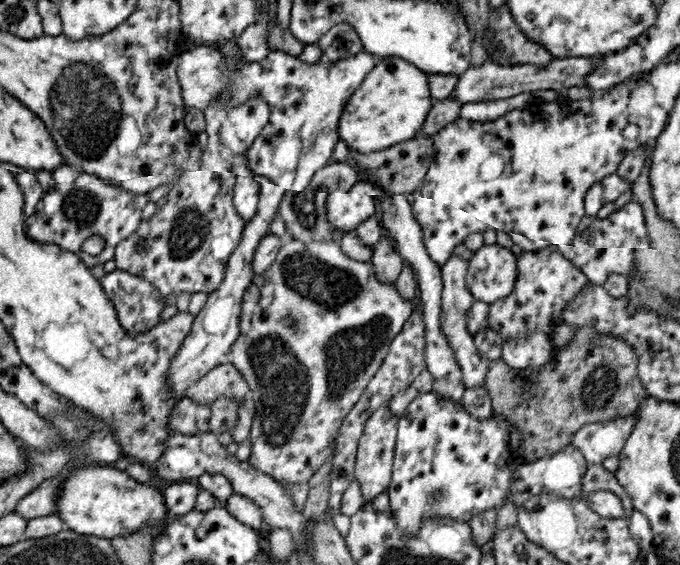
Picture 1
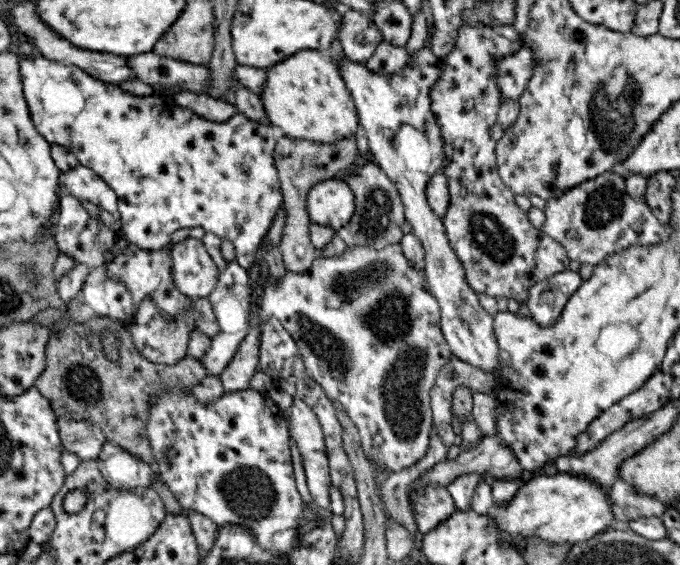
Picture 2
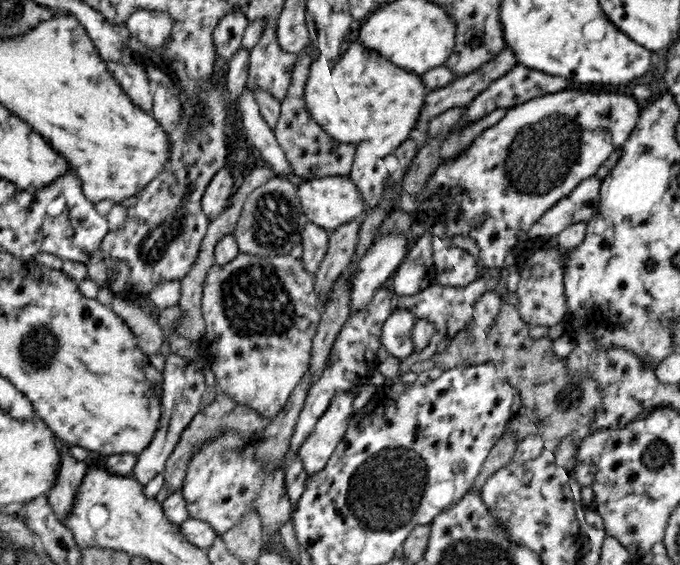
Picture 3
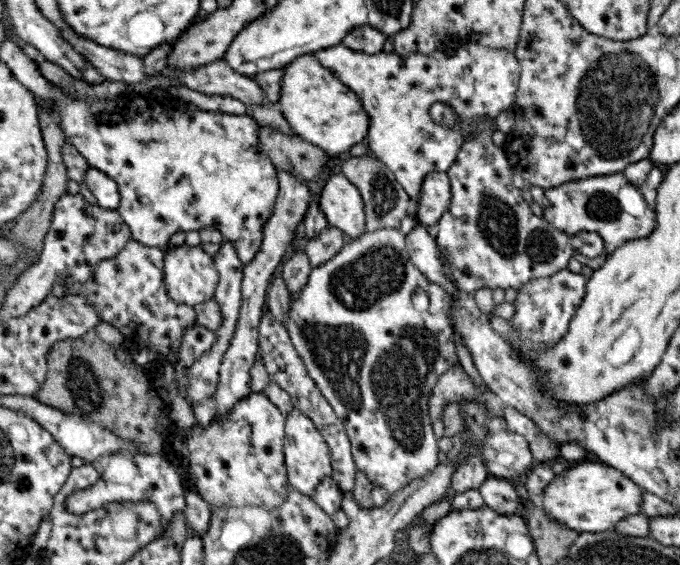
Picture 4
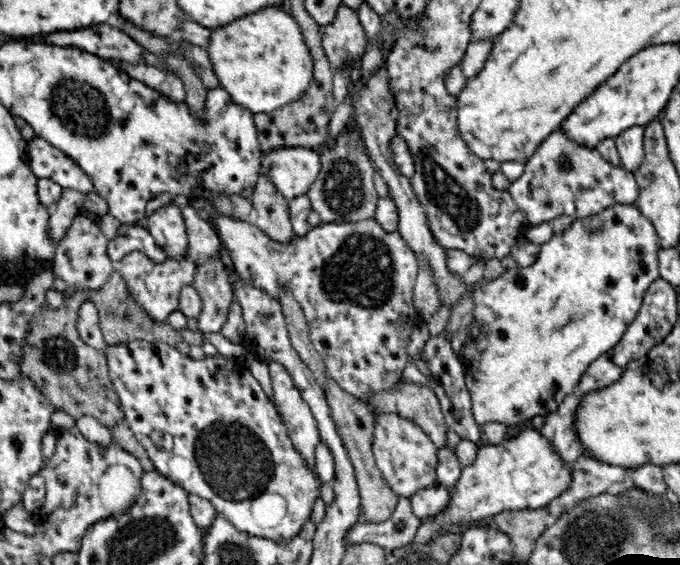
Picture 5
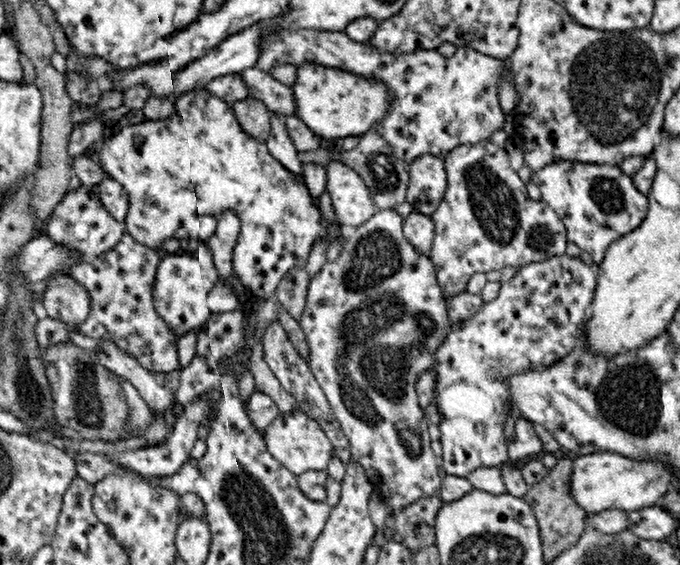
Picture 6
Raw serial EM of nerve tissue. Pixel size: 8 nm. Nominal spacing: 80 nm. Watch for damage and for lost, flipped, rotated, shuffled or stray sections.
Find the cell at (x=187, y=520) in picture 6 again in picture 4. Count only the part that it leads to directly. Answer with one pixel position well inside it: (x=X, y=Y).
(x=191, y=558)

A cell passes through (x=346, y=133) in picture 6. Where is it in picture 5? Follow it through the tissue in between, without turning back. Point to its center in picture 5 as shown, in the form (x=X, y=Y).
(x=261, y=61)

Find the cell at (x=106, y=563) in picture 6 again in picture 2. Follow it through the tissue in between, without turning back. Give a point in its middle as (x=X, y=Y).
(x=112, y=522)

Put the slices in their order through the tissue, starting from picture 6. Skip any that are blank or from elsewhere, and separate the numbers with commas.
6, 4, 1, 2, 5, 3

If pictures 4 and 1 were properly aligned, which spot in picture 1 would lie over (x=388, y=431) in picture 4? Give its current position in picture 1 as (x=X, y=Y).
(x=295, y=432)

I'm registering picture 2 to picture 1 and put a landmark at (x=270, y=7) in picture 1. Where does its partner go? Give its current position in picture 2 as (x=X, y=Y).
(x=431, y=4)

